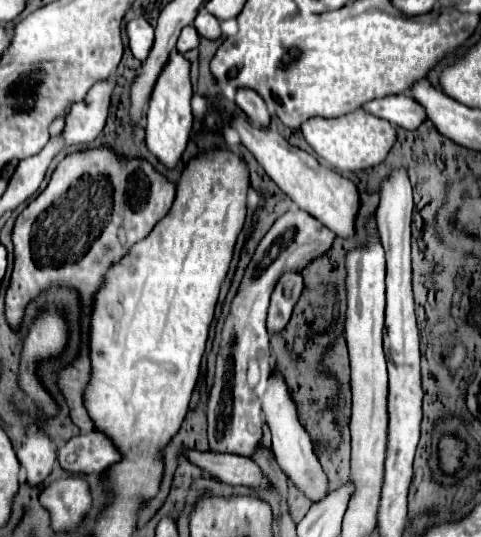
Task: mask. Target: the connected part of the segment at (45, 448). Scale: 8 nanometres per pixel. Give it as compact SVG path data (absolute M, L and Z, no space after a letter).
M35 432L27 436L21 450L17 452L17 458L25 470L27 484L41 486L45 478L51 474L57 454L55 448L51 446L51 440L45 434Z

